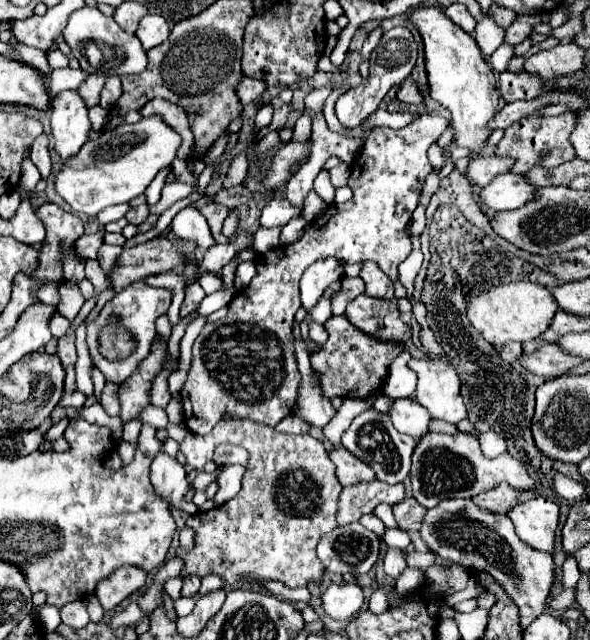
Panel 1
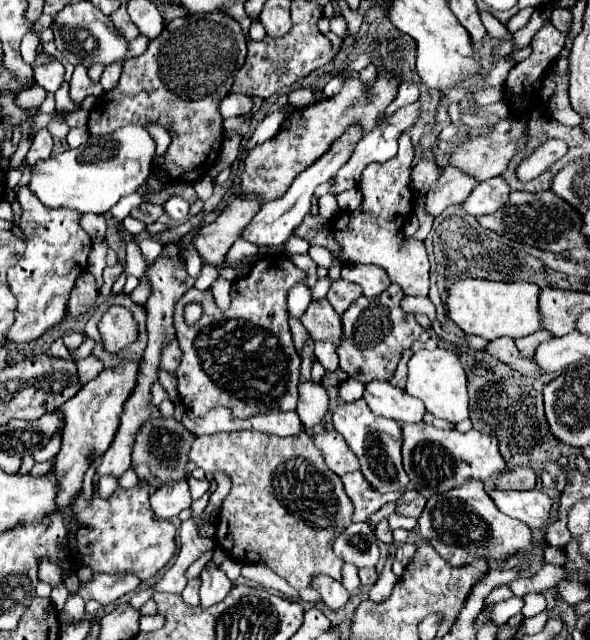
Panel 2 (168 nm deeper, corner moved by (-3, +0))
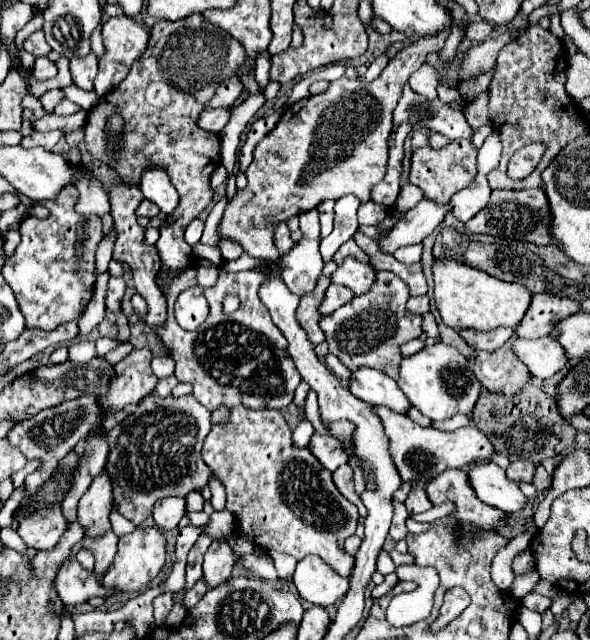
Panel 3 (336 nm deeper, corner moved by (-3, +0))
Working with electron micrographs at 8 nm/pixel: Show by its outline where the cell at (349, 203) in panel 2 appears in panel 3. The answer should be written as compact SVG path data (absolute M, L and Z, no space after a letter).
M354 195L340 197L336 201L333 231L328 237L324 237L320 241L320 255L322 255L324 263L328 263L334 257L334 253L338 251L338 247L344 245L356 233L356 229L358 229L356 211L358 211L358 207L360 207L360 199Z

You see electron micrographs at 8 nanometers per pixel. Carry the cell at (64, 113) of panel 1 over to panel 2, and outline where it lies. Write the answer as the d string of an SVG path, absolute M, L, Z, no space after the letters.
M78 65L72 79L70 79L70 97L72 97L72 101L80 105L84 97L88 97L88 95L98 97L98 95L102 95L102 91L104 91L102 85L88 77L88 69L84 65Z

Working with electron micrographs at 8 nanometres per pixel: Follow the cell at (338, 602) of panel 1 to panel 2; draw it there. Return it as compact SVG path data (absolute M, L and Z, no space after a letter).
M314 575L312 587L320 593L324 605L330 609L340 609L350 599L350 593L342 587L342 583L328 575Z

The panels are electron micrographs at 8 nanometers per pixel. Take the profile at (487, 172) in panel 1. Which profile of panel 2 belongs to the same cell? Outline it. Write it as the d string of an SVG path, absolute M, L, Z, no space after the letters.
M444 171L426 193L426 213L436 219L450 205L464 203L474 185L474 179L460 175L460 171Z

